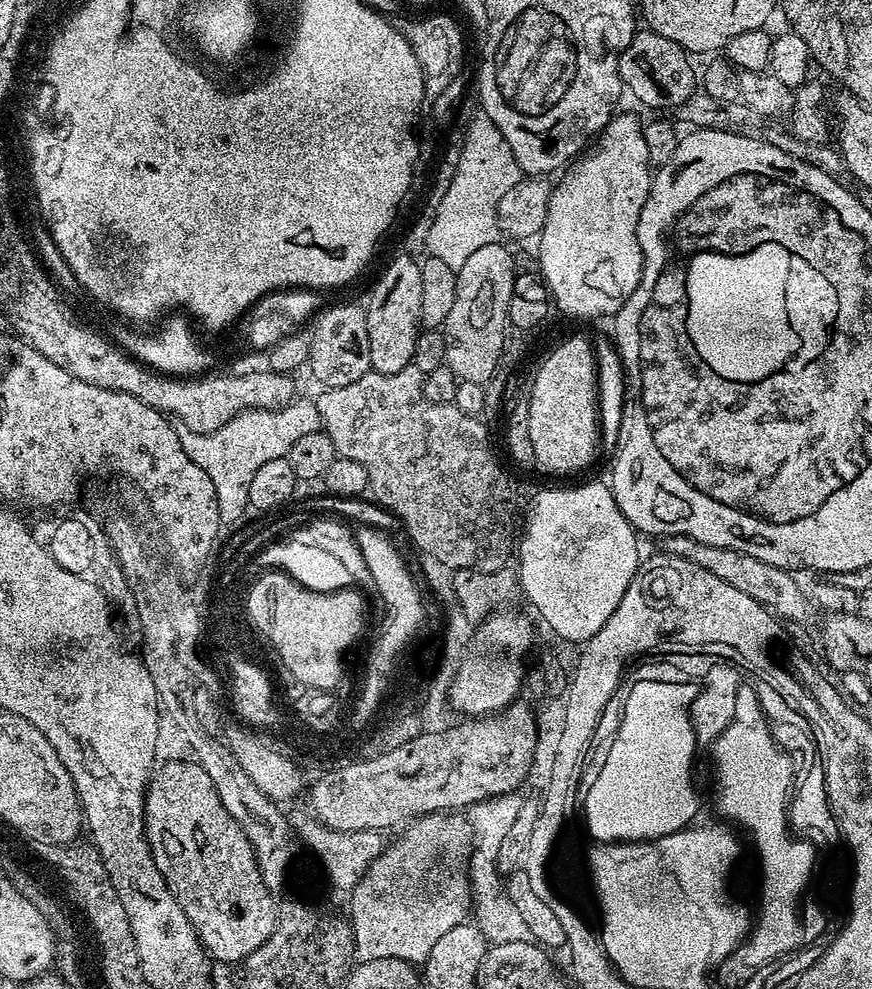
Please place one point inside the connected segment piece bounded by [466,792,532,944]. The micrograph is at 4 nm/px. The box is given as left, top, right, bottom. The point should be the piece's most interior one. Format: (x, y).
(498, 917)

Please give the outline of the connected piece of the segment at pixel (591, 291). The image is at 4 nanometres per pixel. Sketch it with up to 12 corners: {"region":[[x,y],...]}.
{"region":[[626,114],[563,169],[538,271],[565,317],[642,278],[654,172]]}

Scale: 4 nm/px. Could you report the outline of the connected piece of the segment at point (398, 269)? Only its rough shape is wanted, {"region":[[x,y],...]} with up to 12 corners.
{"region":[[393,255],[366,303],[370,362],[398,374],[420,335],[422,274]]}

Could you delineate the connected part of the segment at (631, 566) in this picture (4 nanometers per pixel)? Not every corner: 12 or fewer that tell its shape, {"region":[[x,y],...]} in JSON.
{"region":[[607,483],[552,486],[518,582],[583,644],[640,565]]}

